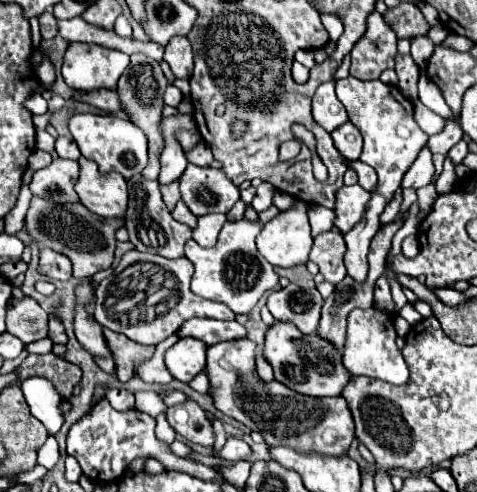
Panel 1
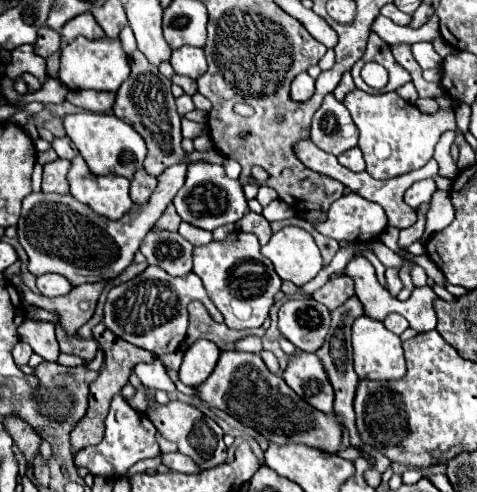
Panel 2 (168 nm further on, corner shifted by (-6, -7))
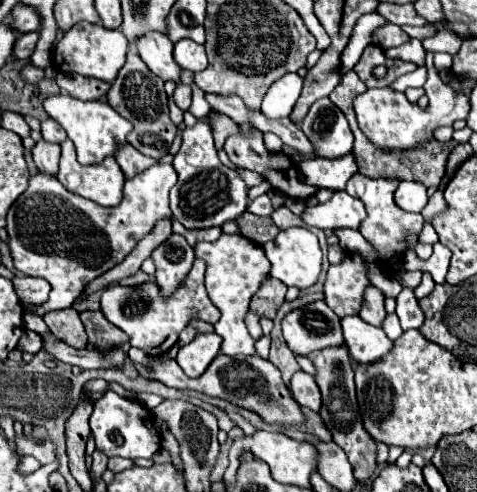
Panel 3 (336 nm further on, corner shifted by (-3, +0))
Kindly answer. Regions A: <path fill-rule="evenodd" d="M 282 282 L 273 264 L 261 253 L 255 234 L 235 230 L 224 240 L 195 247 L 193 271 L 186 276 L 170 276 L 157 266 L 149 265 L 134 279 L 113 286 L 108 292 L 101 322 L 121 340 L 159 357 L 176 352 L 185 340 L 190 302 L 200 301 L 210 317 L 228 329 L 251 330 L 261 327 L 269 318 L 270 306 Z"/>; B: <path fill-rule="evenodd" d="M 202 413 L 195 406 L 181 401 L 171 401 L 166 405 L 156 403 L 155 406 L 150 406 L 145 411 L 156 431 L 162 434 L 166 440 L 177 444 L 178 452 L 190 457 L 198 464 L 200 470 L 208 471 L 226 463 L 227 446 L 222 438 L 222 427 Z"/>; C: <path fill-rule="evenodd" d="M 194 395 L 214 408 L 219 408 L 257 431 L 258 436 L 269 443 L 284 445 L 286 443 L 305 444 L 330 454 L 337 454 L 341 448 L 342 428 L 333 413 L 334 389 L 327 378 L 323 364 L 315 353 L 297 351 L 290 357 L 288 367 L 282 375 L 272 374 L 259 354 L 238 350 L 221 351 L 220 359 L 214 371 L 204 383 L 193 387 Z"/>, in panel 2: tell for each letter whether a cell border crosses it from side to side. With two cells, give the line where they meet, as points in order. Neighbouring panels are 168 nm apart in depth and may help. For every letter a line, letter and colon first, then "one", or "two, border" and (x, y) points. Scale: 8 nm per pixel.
A: two, border (193, 270), (201, 280), (209, 299), (221, 314), (223, 322)
B: one
C: two, border (282, 375), (281, 378), (285, 383), (310, 405), (316, 407), (324, 414), (332, 413)

